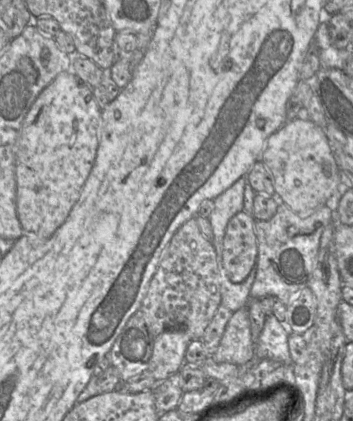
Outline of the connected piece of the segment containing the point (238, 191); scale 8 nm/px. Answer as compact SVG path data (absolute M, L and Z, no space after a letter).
M242 176L214 199L214 208L208 219L213 230L212 244L217 258L222 258L223 239L229 220L243 211L246 183L246 177Z

